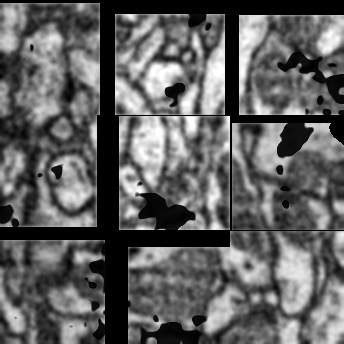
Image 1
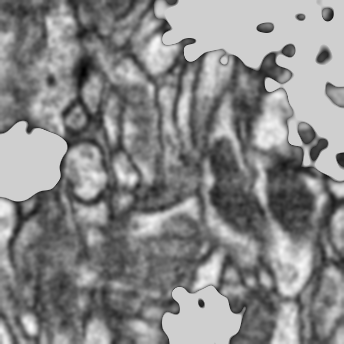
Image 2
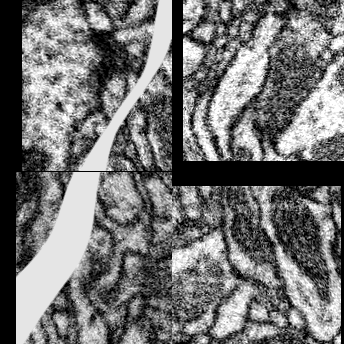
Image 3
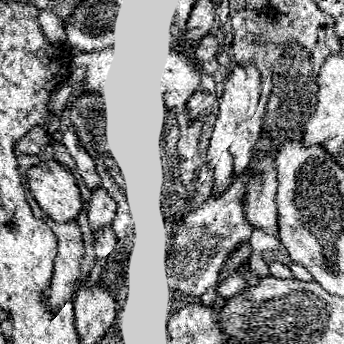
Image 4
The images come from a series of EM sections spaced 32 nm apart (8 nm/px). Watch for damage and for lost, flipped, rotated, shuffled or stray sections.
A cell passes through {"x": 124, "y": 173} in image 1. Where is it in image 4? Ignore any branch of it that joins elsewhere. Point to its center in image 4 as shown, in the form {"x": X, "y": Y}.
{"x": 102, "y": 213}

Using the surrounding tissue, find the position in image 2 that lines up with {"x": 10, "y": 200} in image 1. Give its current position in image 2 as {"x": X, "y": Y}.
{"x": 31, "y": 216}

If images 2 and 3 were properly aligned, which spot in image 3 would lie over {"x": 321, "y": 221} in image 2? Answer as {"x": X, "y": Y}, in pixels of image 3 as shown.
{"x": 329, "y": 252}

